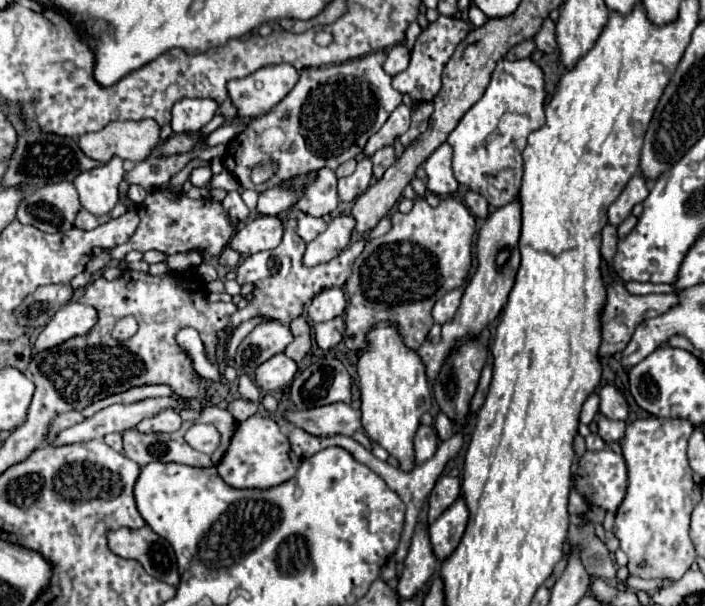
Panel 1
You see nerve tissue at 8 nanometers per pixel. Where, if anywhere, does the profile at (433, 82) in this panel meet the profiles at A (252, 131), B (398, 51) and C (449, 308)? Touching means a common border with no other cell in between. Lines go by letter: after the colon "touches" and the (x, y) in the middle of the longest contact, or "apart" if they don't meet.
A: touches (394, 88)
B: touches (406, 68)
C: apart

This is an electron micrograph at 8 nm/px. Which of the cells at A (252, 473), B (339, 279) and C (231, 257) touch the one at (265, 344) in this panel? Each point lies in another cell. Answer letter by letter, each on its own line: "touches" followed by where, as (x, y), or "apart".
A: apart
B: touches (278, 322)
C: apart

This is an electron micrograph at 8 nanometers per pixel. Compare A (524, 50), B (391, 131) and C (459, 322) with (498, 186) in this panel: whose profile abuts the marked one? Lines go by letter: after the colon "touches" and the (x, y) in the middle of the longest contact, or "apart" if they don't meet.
A: touches (516, 59)
B: apart
C: touches (505, 203)

